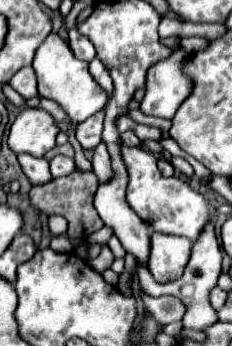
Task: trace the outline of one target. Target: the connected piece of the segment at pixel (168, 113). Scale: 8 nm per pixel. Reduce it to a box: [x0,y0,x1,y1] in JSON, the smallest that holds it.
[140,48,190,118]

